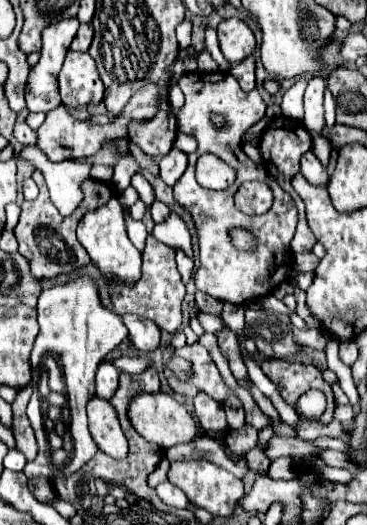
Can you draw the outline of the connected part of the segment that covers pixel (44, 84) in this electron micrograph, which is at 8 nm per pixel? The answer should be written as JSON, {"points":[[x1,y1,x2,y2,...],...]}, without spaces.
{"points":[[62,19,54,25,48,25,44,31,42,31,42,57,40,61,30,69,30,75,28,75,28,81,26,81,26,89,24,89,24,95,26,95,26,105,30,112,49,112,57,108,62,104,60,99,60,93,58,93,58,73,62,69,62,63,64,63,64,57,70,49,70,43,78,31,78,19]]}

